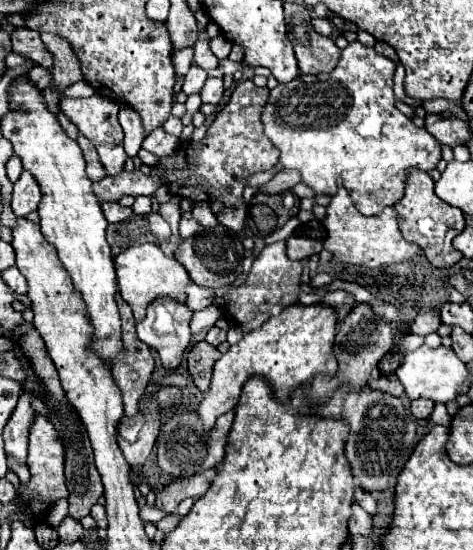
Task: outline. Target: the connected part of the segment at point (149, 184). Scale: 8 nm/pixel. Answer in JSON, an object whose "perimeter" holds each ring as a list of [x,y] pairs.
{"perimeter":[[[240,81],[232,91],[230,101],[216,115],[214,123],[208,127],[206,137],[200,143],[180,143],[176,152],[167,157],[159,157],[158,165],[152,167],[152,175],[142,175],[138,169],[122,171],[114,177],[104,177],[100,183],[94,183],[94,195],[100,203],[118,201],[124,195],[152,195],[162,183],[170,187],[172,195],[200,201],[220,201],[224,209],[216,213],[220,225],[228,227],[234,233],[242,233],[246,219],[246,203],[242,191],[252,173],[268,171],[278,163],[280,151],[264,135],[262,109],[268,103],[270,91],[266,87],[256,87],[252,81]]]}

